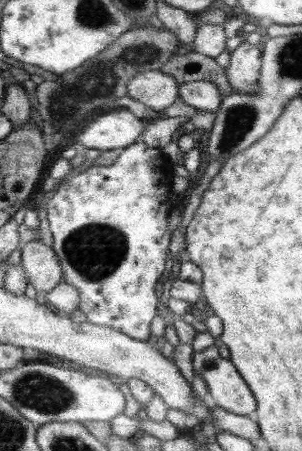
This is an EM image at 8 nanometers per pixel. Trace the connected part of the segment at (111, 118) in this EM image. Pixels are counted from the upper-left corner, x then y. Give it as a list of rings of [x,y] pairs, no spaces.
[[[128,110],[101,112],[99,116],[75,135],[73,142],[98,150],[124,149],[141,138],[144,119],[136,118]]]

